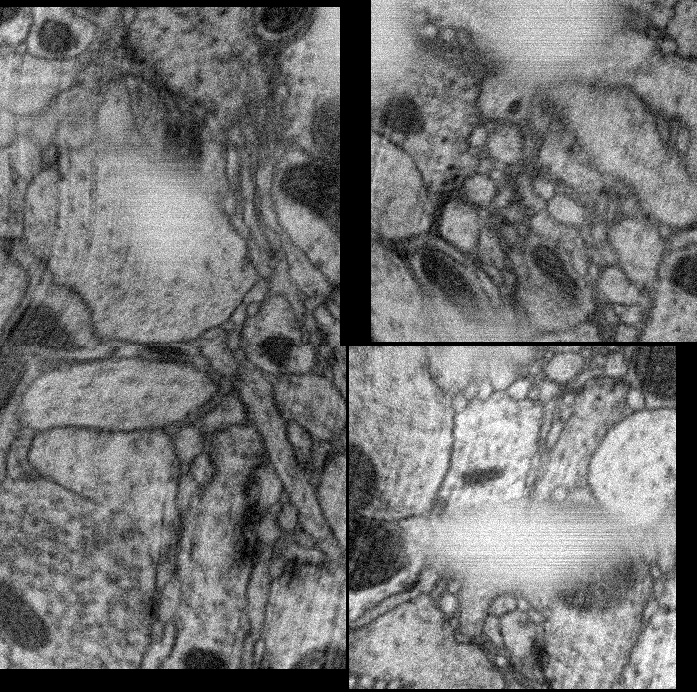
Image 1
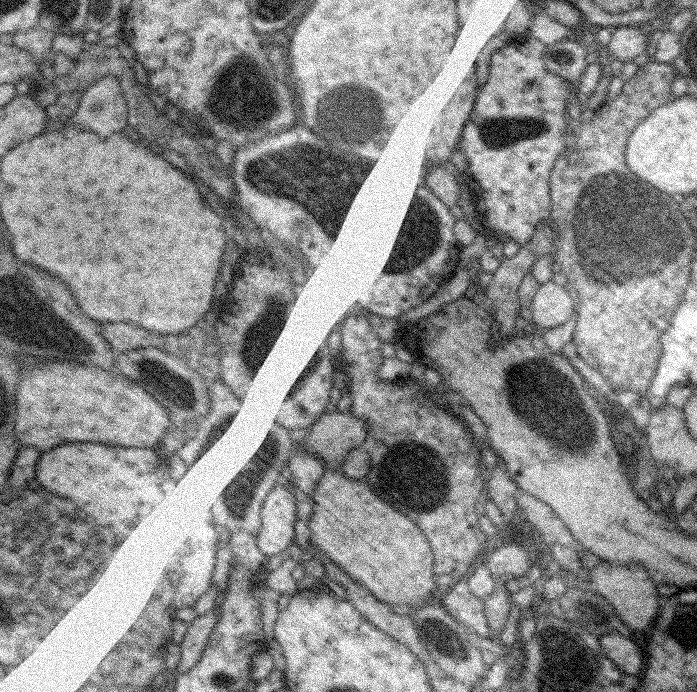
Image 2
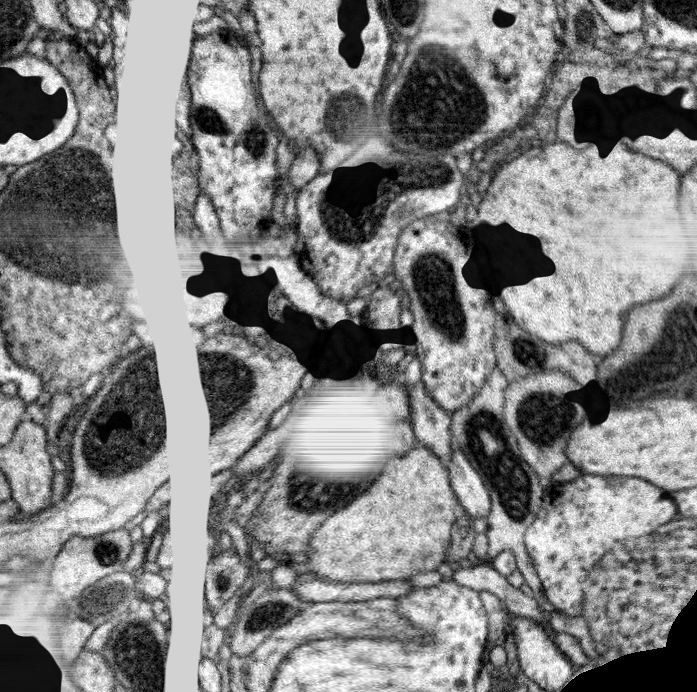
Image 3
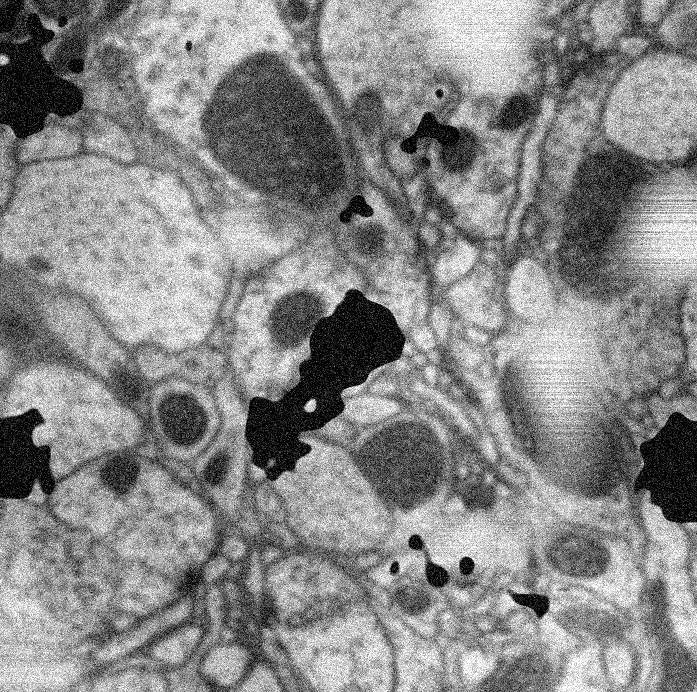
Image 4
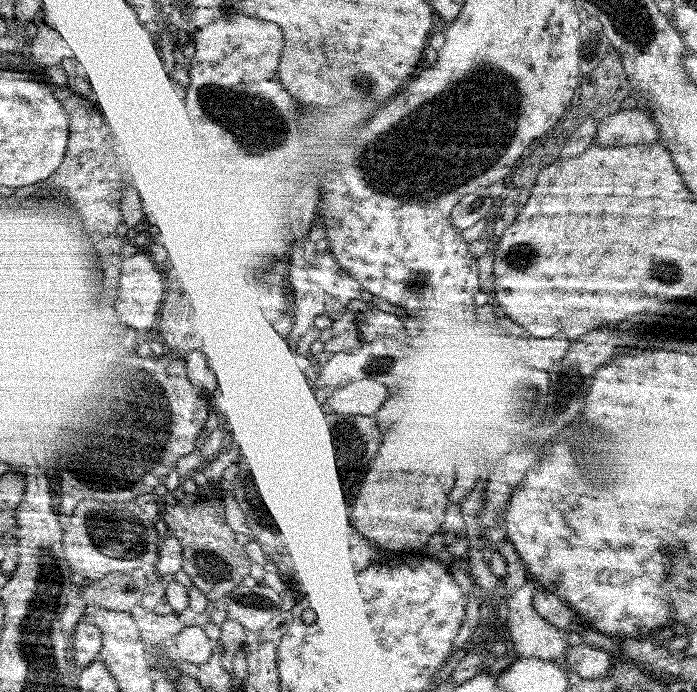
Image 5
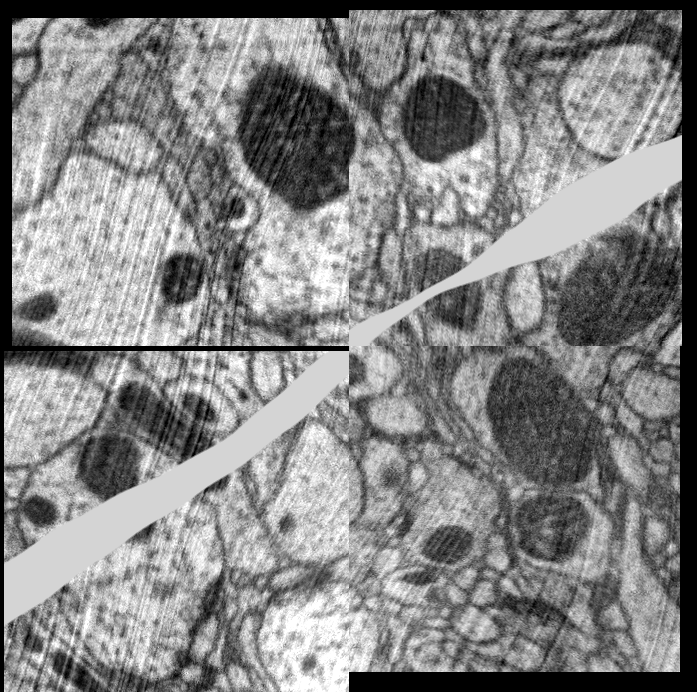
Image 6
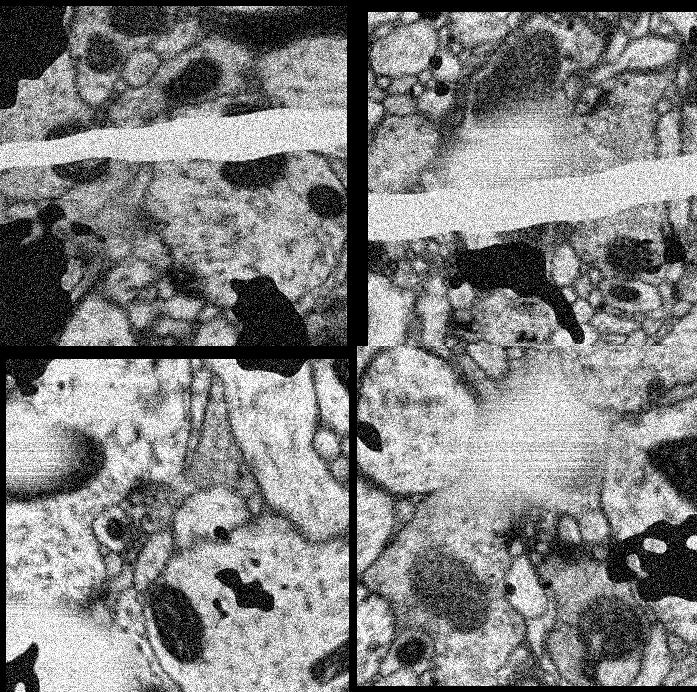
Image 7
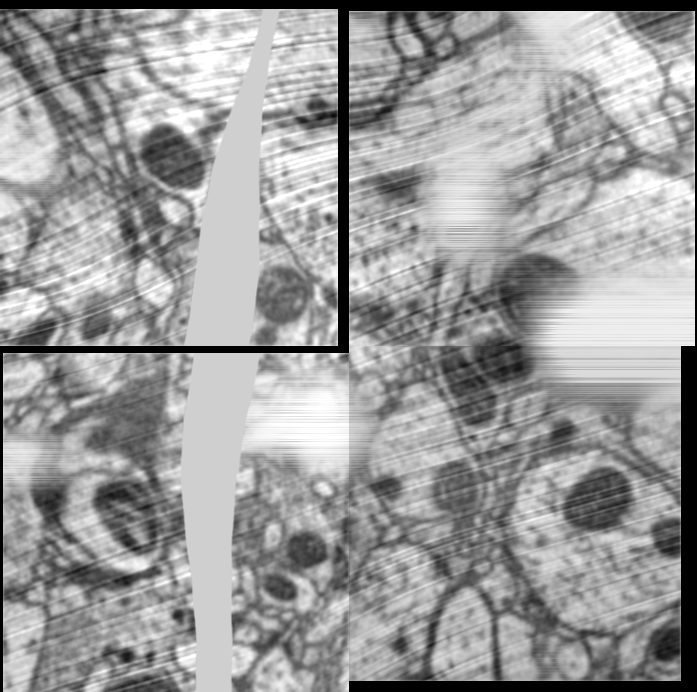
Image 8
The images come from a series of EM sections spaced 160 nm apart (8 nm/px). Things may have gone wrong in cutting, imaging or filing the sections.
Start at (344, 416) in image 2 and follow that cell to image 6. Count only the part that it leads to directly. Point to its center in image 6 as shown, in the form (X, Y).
(388, 416)

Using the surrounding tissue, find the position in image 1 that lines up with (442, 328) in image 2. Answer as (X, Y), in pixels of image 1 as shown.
(399, 637)

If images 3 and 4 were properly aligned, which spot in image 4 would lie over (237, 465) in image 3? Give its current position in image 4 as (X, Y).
(500, 465)

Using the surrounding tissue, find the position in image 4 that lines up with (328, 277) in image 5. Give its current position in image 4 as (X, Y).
(392, 304)

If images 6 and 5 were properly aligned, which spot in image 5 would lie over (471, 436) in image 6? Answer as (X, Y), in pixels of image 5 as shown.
(187, 451)

